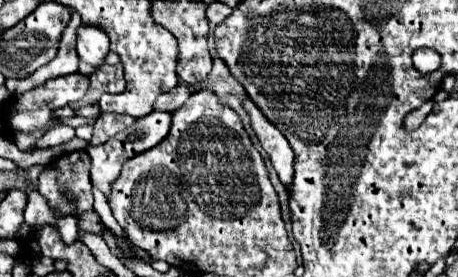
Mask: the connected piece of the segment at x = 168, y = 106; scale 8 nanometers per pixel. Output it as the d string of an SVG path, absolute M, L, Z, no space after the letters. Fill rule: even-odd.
M177 86L175 90L167 92L167 94L161 94L153 106L153 110L159 110L159 112L175 112L177 108L183 106L183 102L191 96L191 88L185 88L185 86Z

